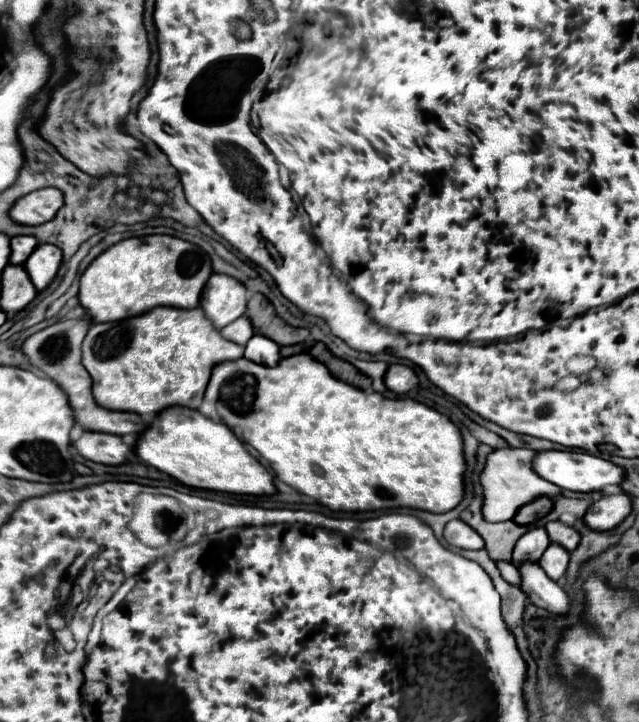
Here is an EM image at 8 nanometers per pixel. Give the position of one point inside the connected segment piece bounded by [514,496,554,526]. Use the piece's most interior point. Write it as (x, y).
(534, 510)

